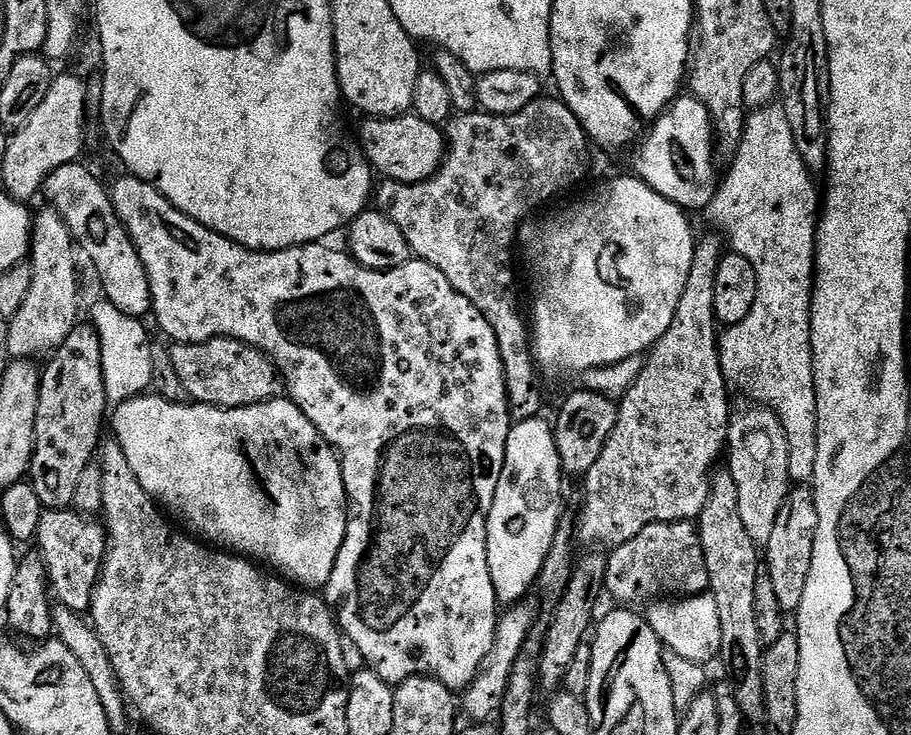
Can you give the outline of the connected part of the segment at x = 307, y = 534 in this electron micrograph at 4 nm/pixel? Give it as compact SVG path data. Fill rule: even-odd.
M145 394L135 396L133 400L124 400L121 404L115 405L110 416L110 432L112 428L117 442L120 443L119 455L124 456L126 462L130 462L130 470L134 470L134 478L138 478L144 493L151 496L173 521L183 525L193 537L217 549L227 550L253 562L259 562L290 578L293 585L305 590L327 589L334 574L334 562L342 550L342 542L346 538L346 530L350 523L350 501L344 488L344 471L340 469L340 457L336 449L328 443L328 439L312 425L310 418L306 418L300 407L288 398L263 400L260 404L251 404L245 408L215 408L212 404L199 402L175 404L164 396L152 395Z

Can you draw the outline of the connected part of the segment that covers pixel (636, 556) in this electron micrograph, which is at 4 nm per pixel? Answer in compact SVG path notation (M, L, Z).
M675 520L674 522L658 522L657 524L651 524L646 526L646 530L642 530L638 534L634 534L634 538L630 538L630 542L625 544L615 545L607 553L608 558L608 583L606 585L609 593L613 592L618 599L621 600L621 605L624 606L636 606L639 600L643 602L651 602L657 598L683 598L686 596L698 596L709 591L708 587L708 571L706 570L706 554L702 550L702 542L700 541L700 529L691 520Z

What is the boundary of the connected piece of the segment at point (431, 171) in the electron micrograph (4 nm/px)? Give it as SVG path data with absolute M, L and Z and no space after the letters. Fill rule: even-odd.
M401 114L398 116L386 116L375 121L376 124L376 160L374 156L374 168L381 172L384 180L396 180L399 184L417 184L423 180L429 180L435 176L446 155L446 136L441 125L431 124L415 114Z

